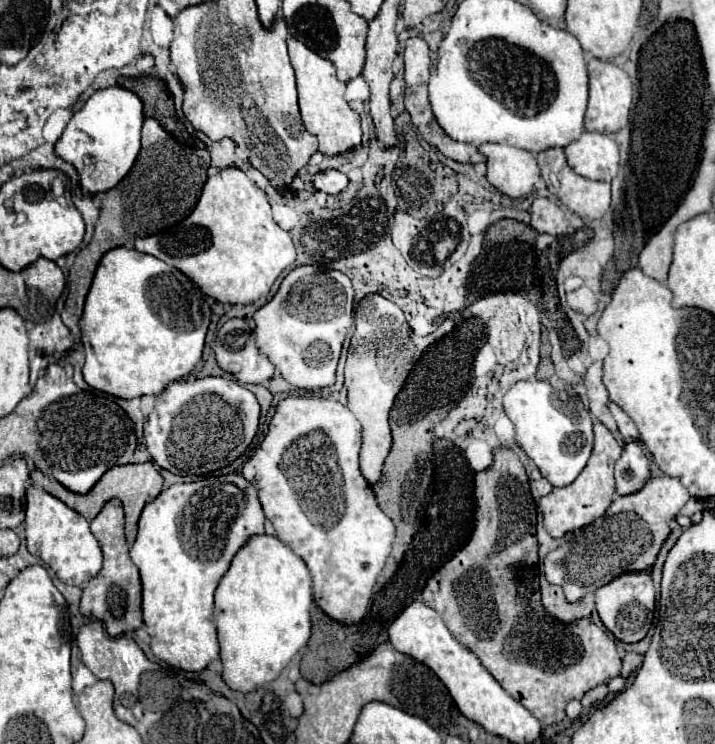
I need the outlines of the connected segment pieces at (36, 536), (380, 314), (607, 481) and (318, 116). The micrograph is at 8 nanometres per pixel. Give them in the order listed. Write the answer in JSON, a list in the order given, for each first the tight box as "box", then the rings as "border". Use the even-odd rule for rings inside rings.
[{"box":[26,486,102,586],"border":[[[36,486],[26,490],[26,542],[28,552],[52,568],[64,584],[82,586],[102,568],[102,550],[90,532],[90,524],[64,502]]]},{"box":[344,294,416,484],"border":[[[368,294],[360,300],[354,312],[354,336],[348,350],[344,386],[348,390],[348,408],[362,424],[362,450],[360,450],[360,470],[368,484],[376,484],[382,472],[382,464],[390,452],[392,436],[388,424],[388,412],[394,404],[396,394],[404,382],[396,382],[388,374],[388,368],[382,368],[382,340],[398,340],[398,348],[410,348],[416,336],[412,336],[407,326],[404,312],[390,300],[380,294]]]},{"box":[540,424,622,538],"border":[[[594,424],[594,448],[586,468],[578,474],[578,478],[562,488],[552,488],[550,494],[540,498],[540,508],[544,514],[544,528],[550,536],[560,538],[566,532],[588,526],[596,518],[600,518],[614,498],[614,462],[622,454],[622,444],[614,438],[614,434],[604,424]]]},{"box":[288,38,362,156],"border":[[[288,38],[288,54],[290,62],[296,70],[296,84],[298,84],[298,104],[302,112],[302,122],[310,134],[318,138],[318,150],[324,156],[344,154],[350,148],[358,146],[362,140],[360,130],[360,116],[348,106],[344,100],[344,84],[336,78],[336,68],[328,60],[320,58],[318,54],[310,52],[302,42]]]}]

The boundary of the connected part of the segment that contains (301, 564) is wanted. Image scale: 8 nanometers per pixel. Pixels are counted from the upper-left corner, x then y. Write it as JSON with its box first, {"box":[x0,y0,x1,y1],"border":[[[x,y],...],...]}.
{"box":[214,536,312,692],"border":[[[250,536],[236,552],[214,596],[224,682],[238,692],[272,682],[310,638],[310,604],[312,578],[306,562],[276,536]]]}

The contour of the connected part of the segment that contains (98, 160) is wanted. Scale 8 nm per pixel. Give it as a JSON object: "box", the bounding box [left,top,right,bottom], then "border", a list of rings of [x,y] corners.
{"box":[56,86,144,194],"border":[[[120,86],[94,92],[86,100],[82,110],[74,112],[72,120],[64,128],[60,140],[56,142],[56,154],[78,170],[84,194],[106,192],[114,188],[130,172],[140,152],[142,122],[144,112],[140,98],[134,92]]]}

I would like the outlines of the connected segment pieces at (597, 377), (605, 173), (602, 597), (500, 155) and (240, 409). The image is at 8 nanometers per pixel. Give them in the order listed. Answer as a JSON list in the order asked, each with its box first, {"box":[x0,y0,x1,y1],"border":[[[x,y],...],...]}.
[{"box":[584,362,608,416],"border":[[[594,362],[588,372],[586,372],[586,380],[584,386],[588,390],[588,400],[590,400],[590,412],[594,416],[602,416],[604,412],[608,412],[606,402],[608,402],[608,392],[606,386],[602,382],[602,362]]]},{"box":[564,132,618,182],"border":[[[584,132],[564,152],[570,168],[588,180],[610,182],[618,172],[618,146],[608,134]]]},{"box":[596,572,654,644],"border":[[[632,572],[626,576],[618,576],[618,580],[612,580],[610,584],[598,588],[596,592],[596,610],[602,620],[602,624],[622,642],[634,644],[640,642],[648,628],[652,626],[654,618],[654,584],[648,572]]]},{"box":[478,144,540,198],"border":[[[482,144],[478,150],[486,156],[486,180],[510,198],[528,196],[540,180],[534,152],[508,144]]]},{"box":[144,376,258,476],"border":[[[206,376],[194,382],[172,382],[158,398],[144,424],[144,442],[158,466],[180,476],[206,476],[240,458],[258,432],[256,396],[230,378]]]}]

